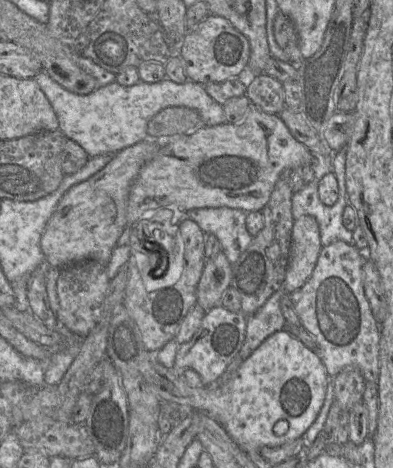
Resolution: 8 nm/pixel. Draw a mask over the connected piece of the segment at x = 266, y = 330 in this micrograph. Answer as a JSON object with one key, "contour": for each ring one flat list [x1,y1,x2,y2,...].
{"contour":[[283,288,274,292,254,314,247,317,245,339,239,351,242,361,270,335,286,329,286,321,280,307,284,293,286,292]]}

